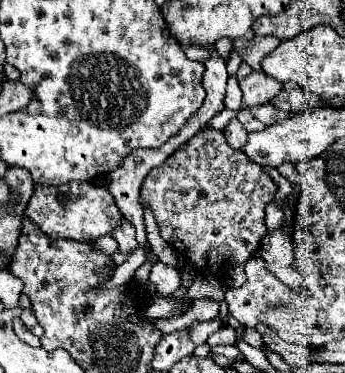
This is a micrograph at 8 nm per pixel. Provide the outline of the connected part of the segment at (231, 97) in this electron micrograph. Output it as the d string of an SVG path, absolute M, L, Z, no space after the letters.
M229 77L229 81L227 81L225 107L227 107L227 109L233 109L233 111L239 111L239 109L243 107L243 103L241 103L241 89L239 89L235 77Z

